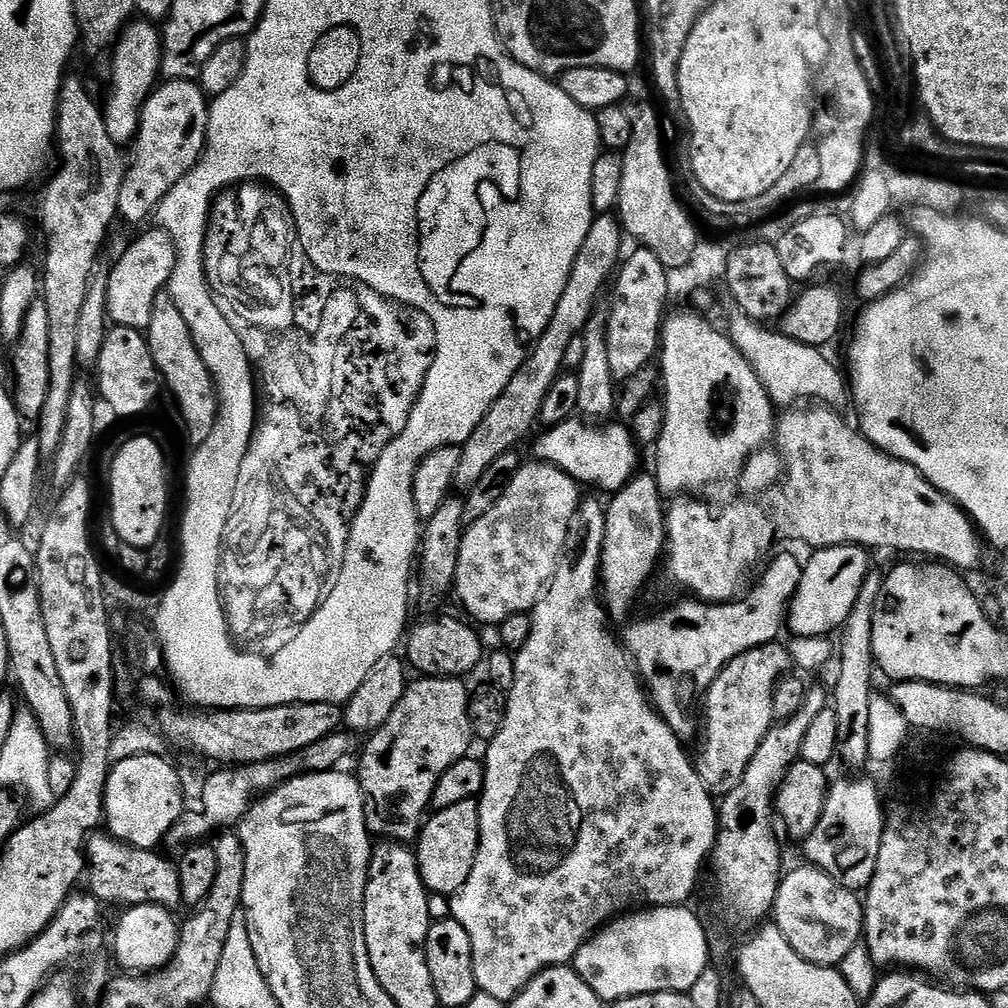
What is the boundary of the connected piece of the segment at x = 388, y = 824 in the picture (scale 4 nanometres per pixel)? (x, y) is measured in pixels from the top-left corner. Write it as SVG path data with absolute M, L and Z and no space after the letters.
M455 676L416 678L402 694L402 702L394 706L394 714L386 718L382 727L367 737L368 745L359 753L358 779L364 799L364 817L369 833L384 842L412 842L420 835L422 825L432 808L434 786L454 762L469 755L468 747L474 744L468 698L470 688L463 679Z

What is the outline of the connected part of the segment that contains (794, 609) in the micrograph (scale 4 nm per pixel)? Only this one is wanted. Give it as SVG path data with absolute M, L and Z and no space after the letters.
M859 544L817 548L811 555L804 564L802 578L788 604L786 628L792 631L793 637L828 636L843 628L850 610L854 610L858 590L862 590L862 582L870 571L869 549L861 548Z

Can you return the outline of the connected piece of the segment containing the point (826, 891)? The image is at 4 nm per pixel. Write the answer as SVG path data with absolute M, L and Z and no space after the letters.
M803 867L783 873L774 905L774 923L782 930L786 942L790 942L790 946L798 954L802 954L802 958L815 964L838 966L842 958L846 958L846 954L856 944L861 943L864 935L864 906L861 897L853 889L841 886L837 880L827 876L820 868Z

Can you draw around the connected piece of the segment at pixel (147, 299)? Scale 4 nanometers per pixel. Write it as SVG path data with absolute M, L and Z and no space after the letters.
M152 226L149 232L144 232L120 257L116 265L111 265L108 273L108 319L117 328L138 328L146 330L150 326L150 314L154 308L154 298L158 298L160 292L167 289L170 282L170 274L174 272L176 265L176 251L174 244L164 229Z

